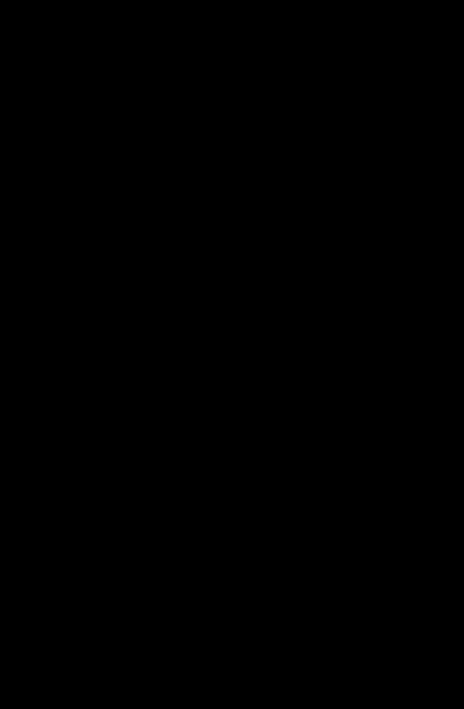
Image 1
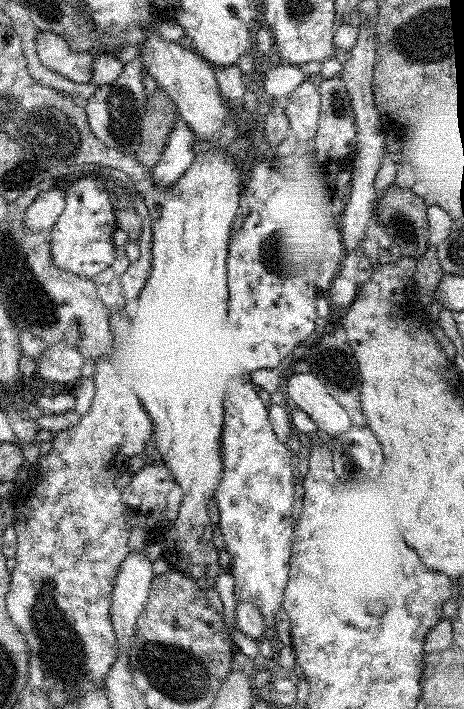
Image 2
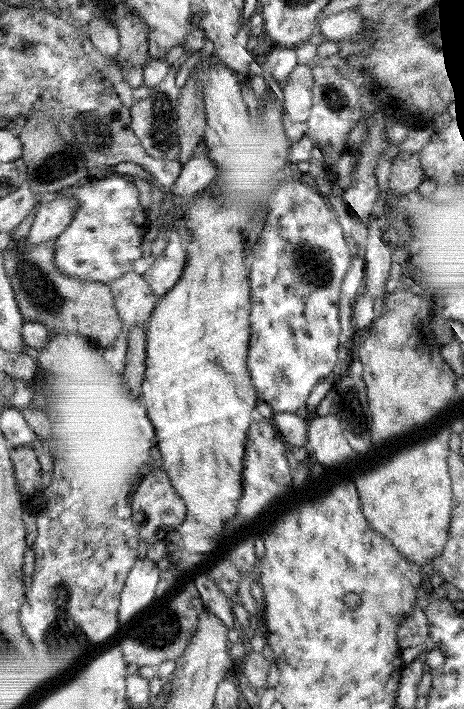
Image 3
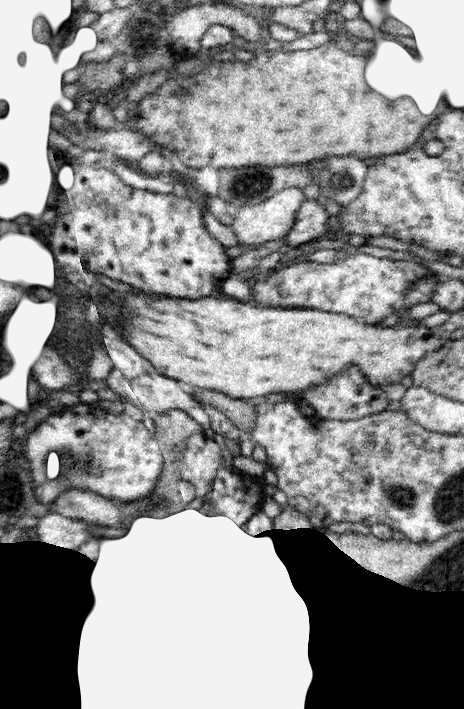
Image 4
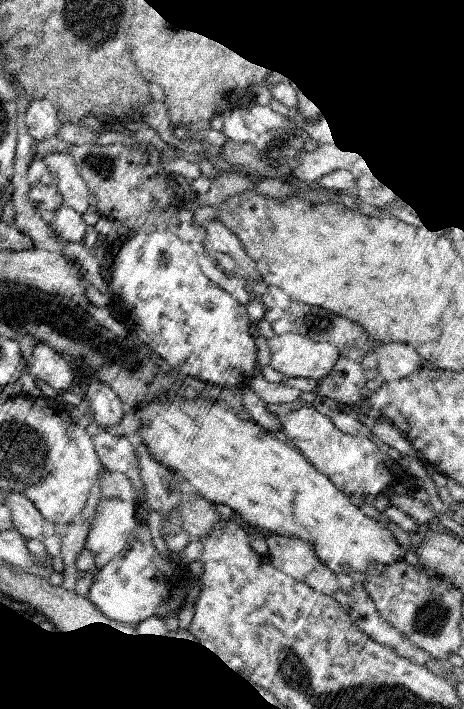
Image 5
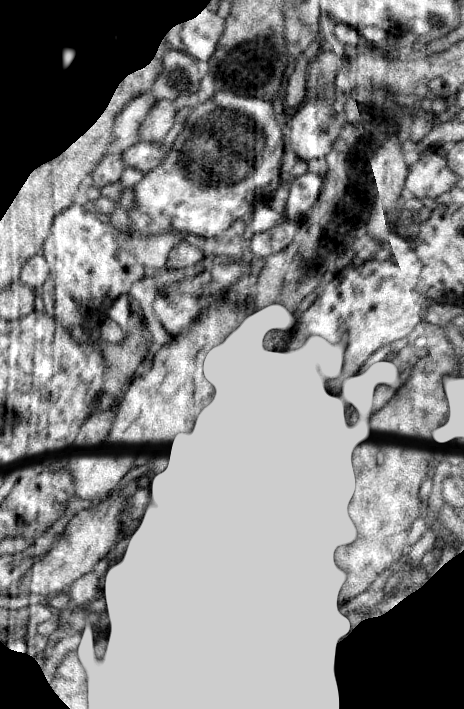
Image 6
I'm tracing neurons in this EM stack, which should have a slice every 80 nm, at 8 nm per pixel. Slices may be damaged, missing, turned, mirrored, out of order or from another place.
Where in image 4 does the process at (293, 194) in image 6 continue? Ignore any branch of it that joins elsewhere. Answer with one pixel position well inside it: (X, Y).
(45, 363)

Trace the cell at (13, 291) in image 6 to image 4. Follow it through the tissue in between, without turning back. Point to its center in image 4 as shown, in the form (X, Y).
(292, 522)

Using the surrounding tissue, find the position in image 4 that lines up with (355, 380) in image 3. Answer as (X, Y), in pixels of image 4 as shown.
(212, 179)

